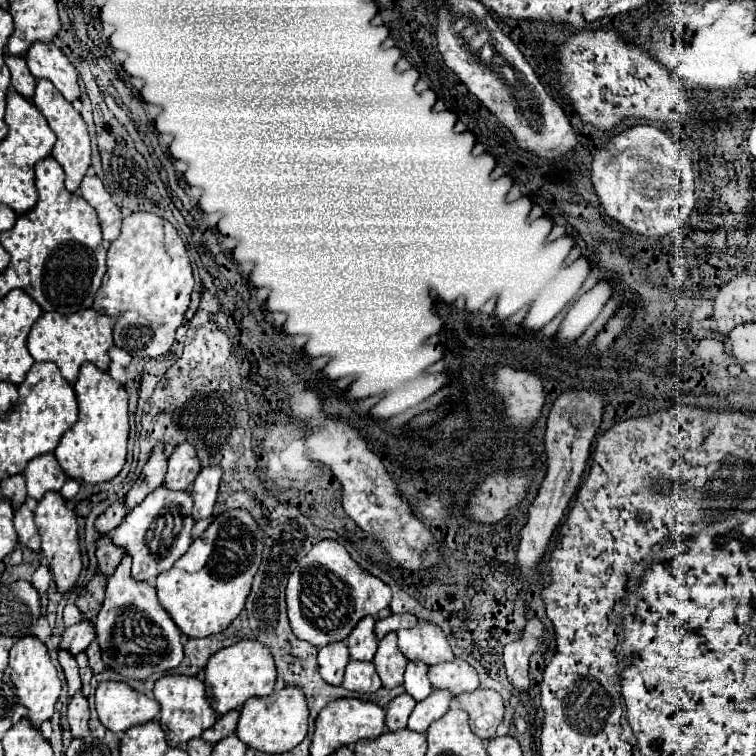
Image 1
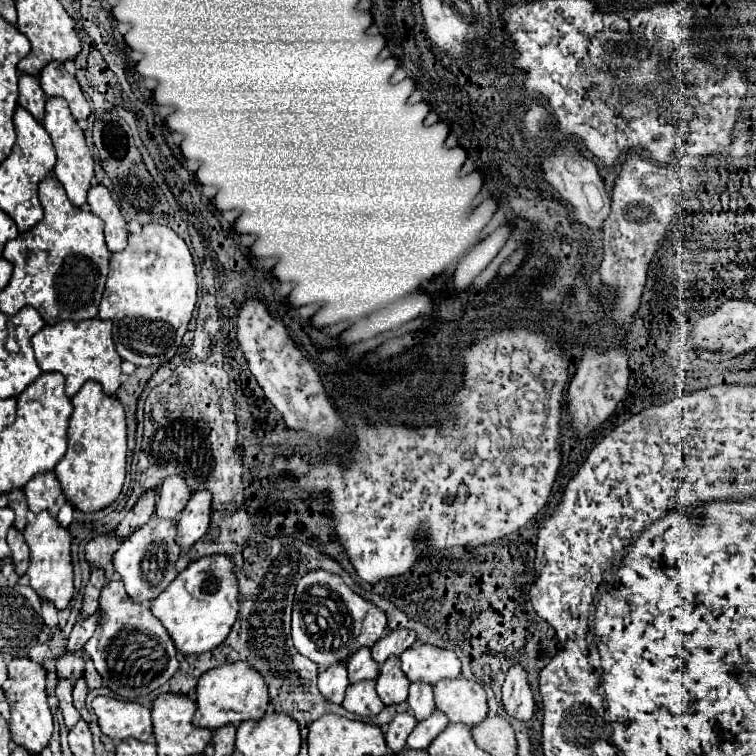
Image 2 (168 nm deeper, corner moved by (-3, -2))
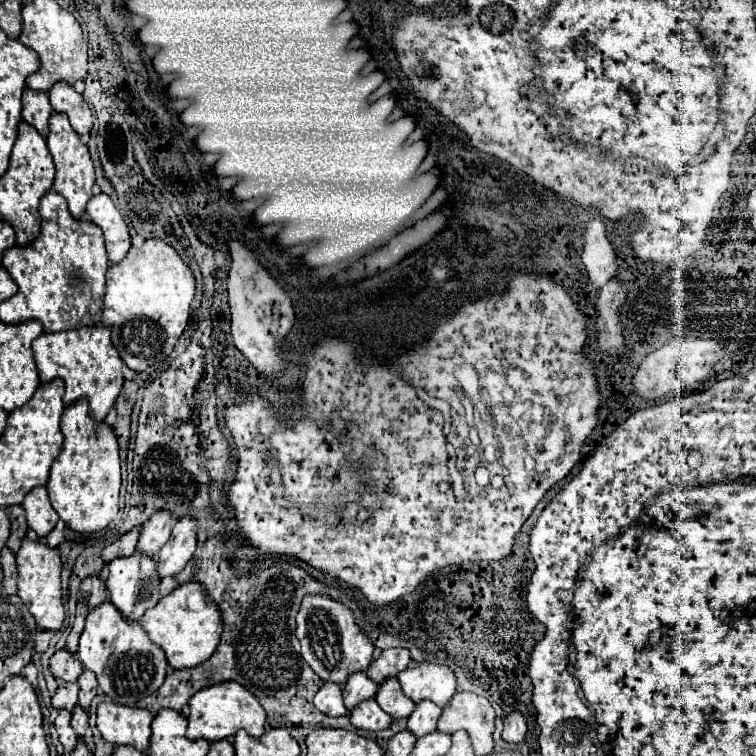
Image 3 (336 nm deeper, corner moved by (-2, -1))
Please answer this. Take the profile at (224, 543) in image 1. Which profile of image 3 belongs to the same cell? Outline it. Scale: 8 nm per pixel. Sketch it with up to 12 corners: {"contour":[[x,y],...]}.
{"contour":[[196,583],[176,587],[140,625],[172,669],[216,651],[218,609]]}

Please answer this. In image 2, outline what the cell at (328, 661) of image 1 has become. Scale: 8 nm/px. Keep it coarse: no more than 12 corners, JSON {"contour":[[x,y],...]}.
{"contour":[[345,662],[319,674],[319,692],[335,704],[343,702],[349,678]]}

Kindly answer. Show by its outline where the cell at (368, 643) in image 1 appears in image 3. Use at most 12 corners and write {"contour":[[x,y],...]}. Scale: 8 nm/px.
{"contour":[[366,675],[350,677],[344,687],[348,713],[372,699],[378,685]]}

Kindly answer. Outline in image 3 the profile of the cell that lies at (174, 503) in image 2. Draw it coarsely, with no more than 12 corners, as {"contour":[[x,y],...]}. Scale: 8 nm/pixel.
{"contour":[[156,511],[142,525],[136,551],[156,559],[176,519]]}

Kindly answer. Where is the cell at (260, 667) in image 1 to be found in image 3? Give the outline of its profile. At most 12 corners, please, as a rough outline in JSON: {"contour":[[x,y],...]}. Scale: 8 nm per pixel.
{"contour":[[238,683],[190,699],[190,741],[258,739],[266,711]]}

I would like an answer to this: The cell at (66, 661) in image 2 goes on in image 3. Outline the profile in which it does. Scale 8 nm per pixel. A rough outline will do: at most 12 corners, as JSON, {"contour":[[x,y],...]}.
{"contour":[[58,683],[54,709],[72,713],[78,699],[76,683]]}

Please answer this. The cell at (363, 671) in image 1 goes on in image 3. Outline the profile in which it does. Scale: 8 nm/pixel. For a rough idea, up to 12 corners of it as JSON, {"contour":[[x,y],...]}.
{"contour":[[374,699],[350,715],[350,723],[362,731],[382,731],[392,719]]}

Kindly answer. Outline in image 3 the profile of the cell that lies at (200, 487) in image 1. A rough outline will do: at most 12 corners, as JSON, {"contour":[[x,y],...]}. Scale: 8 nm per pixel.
{"contour":[[178,519],[158,553],[158,577],[176,577],[196,551],[194,519]]}

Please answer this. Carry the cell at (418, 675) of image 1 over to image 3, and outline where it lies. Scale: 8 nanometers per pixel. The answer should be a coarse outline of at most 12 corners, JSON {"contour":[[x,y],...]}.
{"contour":[[418,703],[408,717],[408,731],[424,737],[436,731],[442,709]]}

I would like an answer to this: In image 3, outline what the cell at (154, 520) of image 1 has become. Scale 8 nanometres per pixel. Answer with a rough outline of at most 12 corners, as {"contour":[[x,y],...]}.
{"contour":[[156,561],[108,565],[108,601],[126,621],[158,603]]}

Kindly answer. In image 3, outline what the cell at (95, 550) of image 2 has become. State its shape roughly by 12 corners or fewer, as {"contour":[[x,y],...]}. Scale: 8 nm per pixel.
{"contour":[[88,577],[80,585],[80,595],[88,595],[88,609],[106,601],[102,577]]}

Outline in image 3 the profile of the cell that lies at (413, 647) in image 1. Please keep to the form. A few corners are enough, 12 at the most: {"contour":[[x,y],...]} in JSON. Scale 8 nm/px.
{"contour":[[410,665],[398,681],[414,703],[442,709],[456,693],[452,669]]}

